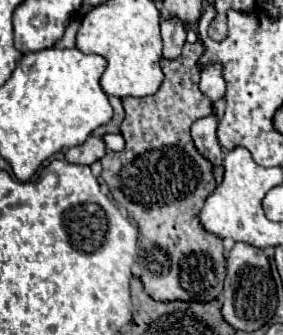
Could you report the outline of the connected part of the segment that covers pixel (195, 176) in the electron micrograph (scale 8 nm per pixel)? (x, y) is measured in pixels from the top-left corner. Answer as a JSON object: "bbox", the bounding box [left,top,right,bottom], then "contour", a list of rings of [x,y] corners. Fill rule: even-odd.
{"bbox":[100,43,224,303],"contour":[[[186,43],[182,53],[176,59],[162,59],[164,81],[160,89],[142,99],[126,97],[122,105],[126,109],[126,117],[122,121],[122,137],[126,139],[126,147],[120,153],[106,151],[100,159],[102,163],[102,179],[106,181],[110,195],[126,209],[130,221],[138,225],[140,243],[146,251],[142,259],[140,279],[144,283],[146,293],[154,301],[196,301],[208,303],[222,293],[224,283],[224,253],[222,253],[222,239],[206,233],[198,221],[198,211],[202,209],[206,197],[214,191],[216,183],[212,177],[212,163],[204,159],[190,137],[190,125],[206,117],[212,111],[212,101],[200,91],[200,57],[204,53],[204,43]]]}

